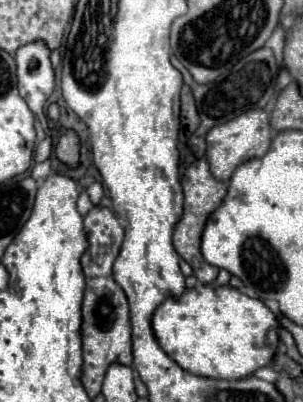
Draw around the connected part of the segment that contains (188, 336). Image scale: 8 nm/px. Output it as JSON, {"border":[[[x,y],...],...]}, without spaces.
{"border":[[[196,285],[196,289],[184,291],[178,297],[166,299],[152,319],[154,335],[160,347],[186,371],[212,379],[244,379],[268,365],[278,347],[280,323],[276,315],[260,301],[252,299],[230,285]]]}

